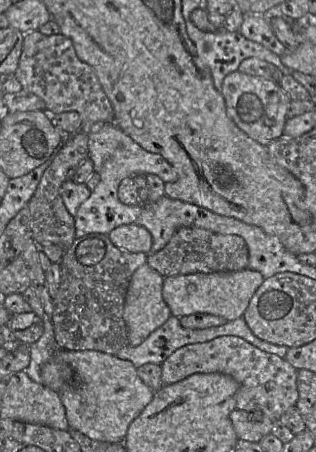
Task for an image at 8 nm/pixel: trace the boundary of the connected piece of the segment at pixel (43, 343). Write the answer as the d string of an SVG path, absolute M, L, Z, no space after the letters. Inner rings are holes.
M46 314L40 318L44 323L44 332L35 343L30 345L30 363L24 372L34 382L42 384L41 367L52 356L57 344L51 319Z

